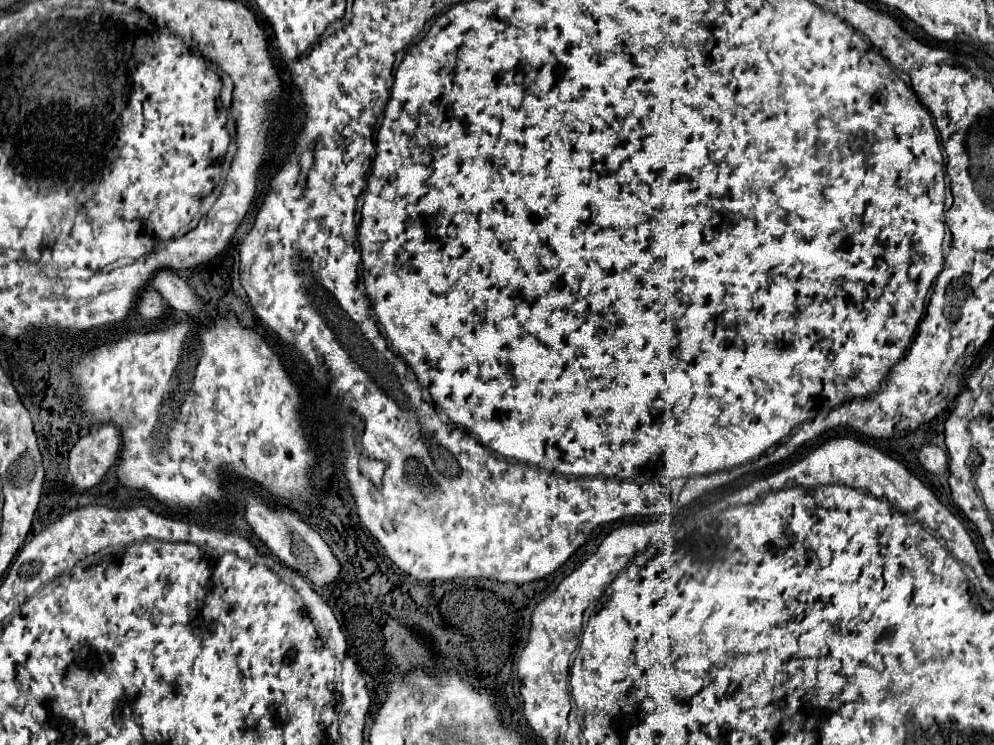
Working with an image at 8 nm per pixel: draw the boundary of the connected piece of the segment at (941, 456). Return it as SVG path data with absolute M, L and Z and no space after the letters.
M923 446L919 452L919 462L931 474L947 472L947 454L939 446Z

